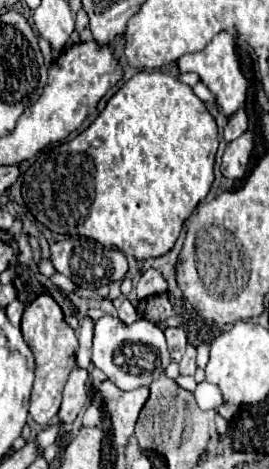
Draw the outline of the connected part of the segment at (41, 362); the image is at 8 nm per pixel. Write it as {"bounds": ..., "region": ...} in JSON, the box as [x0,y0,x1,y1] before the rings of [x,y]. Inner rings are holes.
{"bounds":[21,295,78,427],"region":[[[40,295],[26,307],[21,319],[21,332],[24,341],[28,343],[28,347],[36,357],[36,379],[34,379],[34,389],[30,399],[30,417],[38,425],[46,427],[56,419],[62,403],[62,389],[66,385],[68,375],[76,367],[76,349],[78,349],[76,333],[64,321],[62,309],[50,295]]]}

